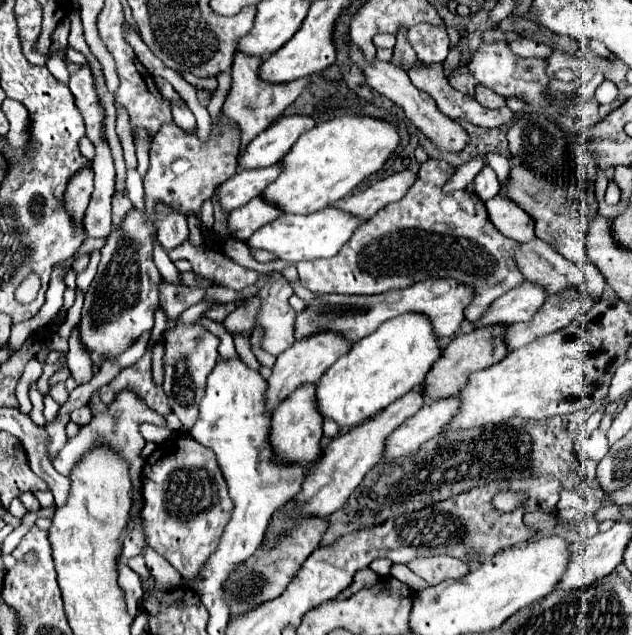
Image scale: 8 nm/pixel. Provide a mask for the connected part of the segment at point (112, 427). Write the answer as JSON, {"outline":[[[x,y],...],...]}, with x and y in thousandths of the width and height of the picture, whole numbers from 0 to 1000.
{"outline":[[[193,613],[184,619],[180,631],[168,641],[165,650],[155,650],[146,657],[146,663],[139,669],[133,669],[123,685],[117,688],[108,688],[104,701],[95,707],[95,713],[89,717],[89,723],[82,726],[85,739],[98,748],[108,748],[111,739],[123,729],[127,717],[133,717],[133,710],[139,710],[139,704],[146,704],[146,698],[155,698],[158,691],[165,691],[168,698],[174,698],[177,704],[184,704],[199,723],[209,720],[206,726],[206,751],[209,751],[209,761],[212,767],[220,767],[223,762],[225,735],[228,734],[229,724],[222,720],[222,710],[229,701],[229,693],[222,693],[220,672],[225,666],[239,666],[247,671],[263,672],[263,663],[256,654],[241,647],[209,613]]]}

